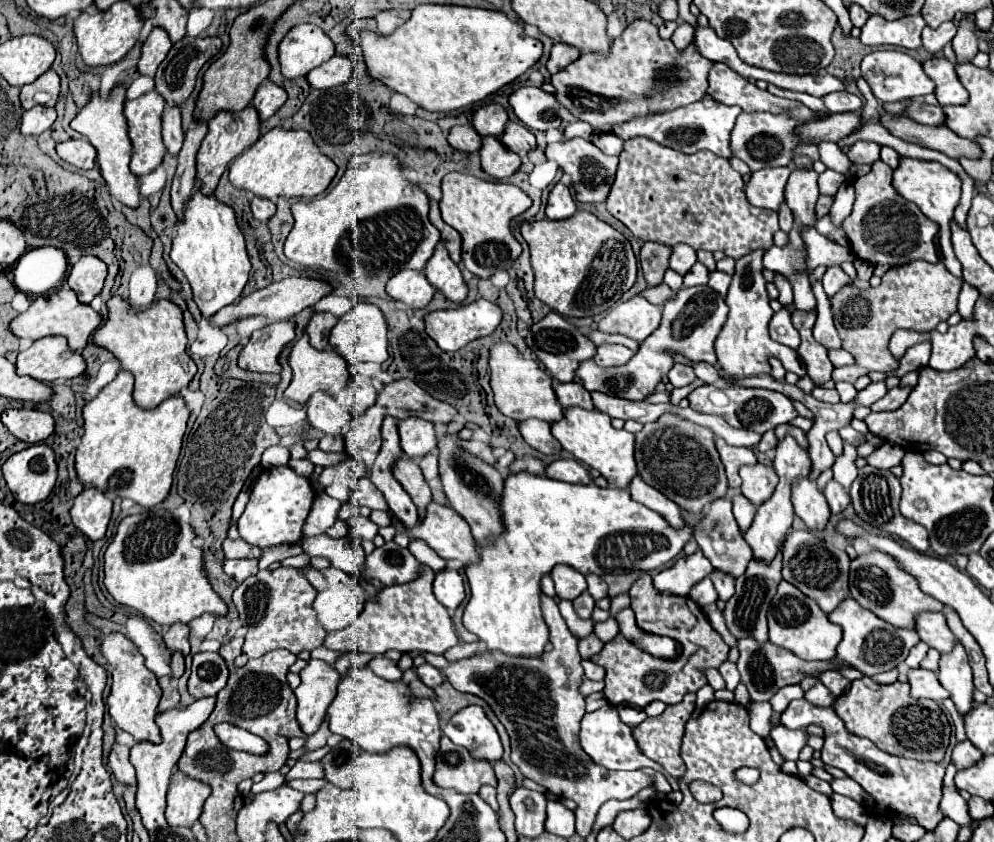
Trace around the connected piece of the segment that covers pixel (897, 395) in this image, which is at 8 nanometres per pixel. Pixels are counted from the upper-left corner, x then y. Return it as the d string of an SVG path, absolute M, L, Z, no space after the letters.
M894 387L894 389L890 389L882 399L878 399L874 405L872 405L872 409L884 409L884 411L894 411L894 409L898 409L904 401L906 401L906 397L908 397L908 393L910 393L910 387Z

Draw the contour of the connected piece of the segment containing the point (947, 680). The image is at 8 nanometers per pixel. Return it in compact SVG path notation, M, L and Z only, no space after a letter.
M956 645L952 653L942 655L938 679L950 693L950 699L954 701L958 713L964 717L974 705L974 697L972 697L974 681L972 681L972 669L968 663L968 655L964 653L962 645Z

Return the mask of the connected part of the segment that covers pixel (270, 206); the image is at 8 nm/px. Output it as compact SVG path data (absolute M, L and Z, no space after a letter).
M254 197L250 201L250 207L252 207L252 215L262 223L266 223L276 211L276 205L272 201L268 201L268 199L262 199L262 197Z

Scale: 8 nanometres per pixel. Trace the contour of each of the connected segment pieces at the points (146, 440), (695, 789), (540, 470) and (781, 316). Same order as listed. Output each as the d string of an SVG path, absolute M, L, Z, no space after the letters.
M120 371L112 383L84 405L84 437L76 449L74 467L84 487L114 493L116 497L132 499L150 509L162 503L170 493L190 413L180 395L166 399L156 409L144 411L132 401L132 385L132 375Z
M703 781L691 782L690 791L702 803L712 803L712 801L718 801L722 797L722 791L718 787L714 787L714 785Z
M526 455L526 457L518 457L512 465L510 465L510 473L520 473L520 471L528 471L528 473L534 473L534 475L544 475L544 463Z
M782 307L778 313L774 313L774 317L770 319L770 337L786 347L796 349L800 345L800 335L794 329L794 325L790 323L790 311L788 307Z

